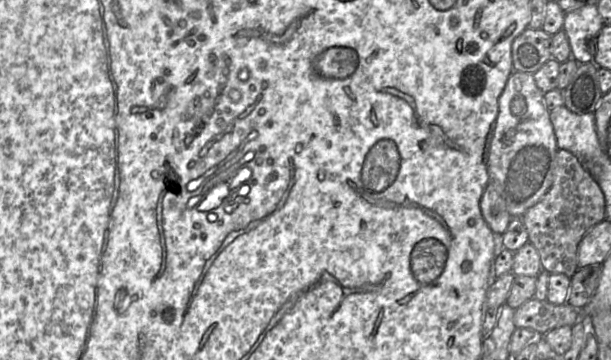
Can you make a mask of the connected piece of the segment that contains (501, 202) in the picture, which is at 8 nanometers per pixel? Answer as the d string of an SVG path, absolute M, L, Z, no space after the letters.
M489 182L480 200L481 214L495 235L503 235L512 219L507 211L504 198L496 190L493 183Z

